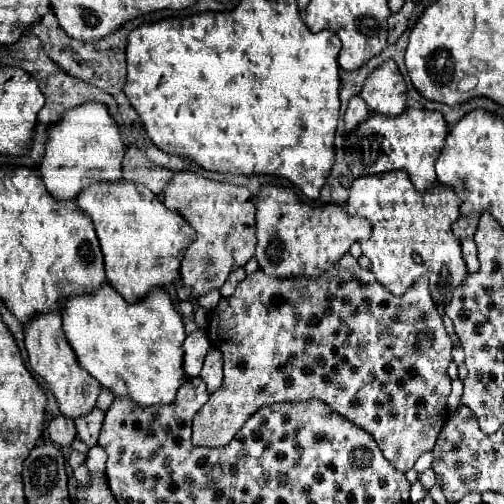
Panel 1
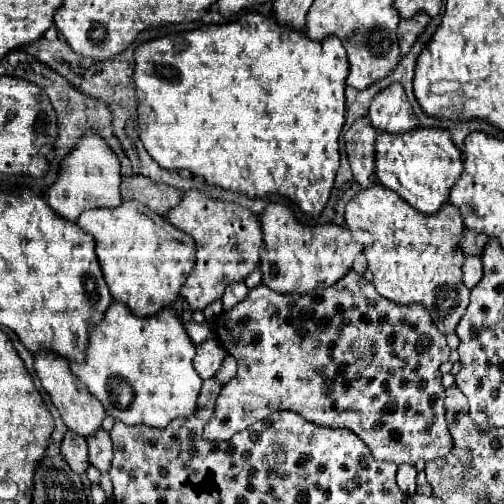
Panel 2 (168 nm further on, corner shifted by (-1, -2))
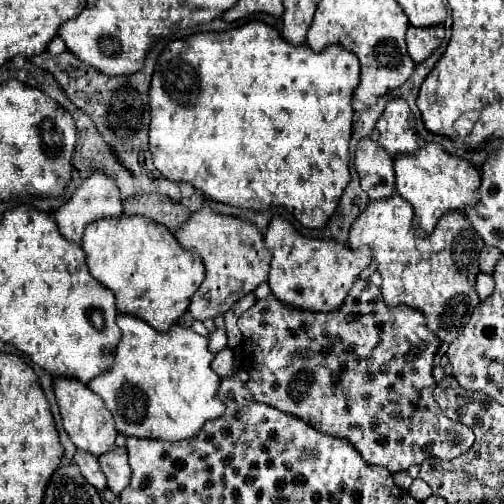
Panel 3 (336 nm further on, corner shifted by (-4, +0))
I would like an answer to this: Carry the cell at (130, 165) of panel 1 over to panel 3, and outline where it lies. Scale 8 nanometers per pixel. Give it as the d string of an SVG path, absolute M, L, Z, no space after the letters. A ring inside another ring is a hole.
M144 194L126 200L124 214L144 216L152 222L166 226L172 234L176 232L176 228L180 228L180 224L184 224L184 220L188 220L188 216L192 216L192 212L186 206L180 206L178 202L170 202L164 196L144 196Z

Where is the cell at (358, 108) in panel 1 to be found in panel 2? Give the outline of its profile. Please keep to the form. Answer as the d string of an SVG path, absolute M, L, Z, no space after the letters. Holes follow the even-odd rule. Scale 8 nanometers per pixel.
M367 116L357 118L345 134L345 150L347 150L347 158L351 164L353 176L365 188L375 182L375 176L373 176L375 136L377 136L377 130L373 130L373 126L369 126Z

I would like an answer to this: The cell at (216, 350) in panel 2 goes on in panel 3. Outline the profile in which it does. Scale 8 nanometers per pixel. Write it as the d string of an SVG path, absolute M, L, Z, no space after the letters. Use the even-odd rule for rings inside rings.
M224 348L222 352L216 354L214 362L212 362L212 370L220 376L220 378L228 378L236 374L236 364L234 364L234 352L230 348Z

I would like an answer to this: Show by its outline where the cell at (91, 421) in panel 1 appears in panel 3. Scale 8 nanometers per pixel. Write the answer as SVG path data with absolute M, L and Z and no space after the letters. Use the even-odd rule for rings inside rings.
M112 448L112 452L100 456L102 472L108 478L108 488L120 496L120 492L130 484L132 468L128 464L128 454L122 448Z

